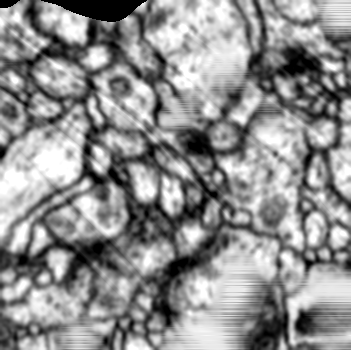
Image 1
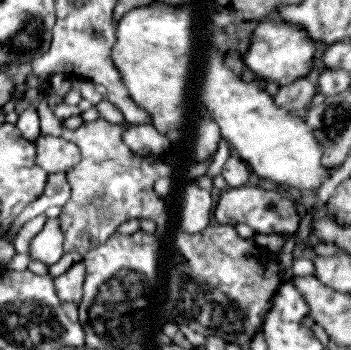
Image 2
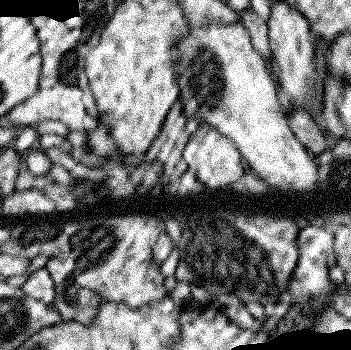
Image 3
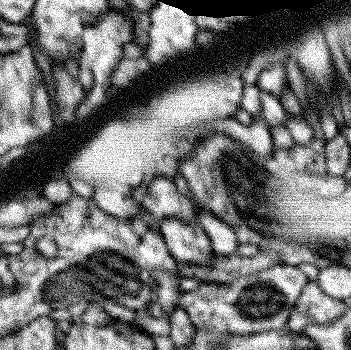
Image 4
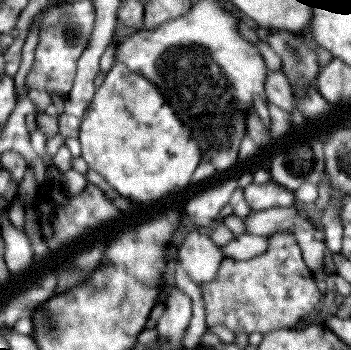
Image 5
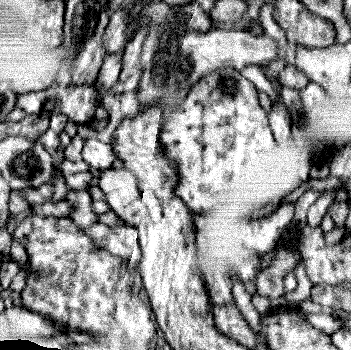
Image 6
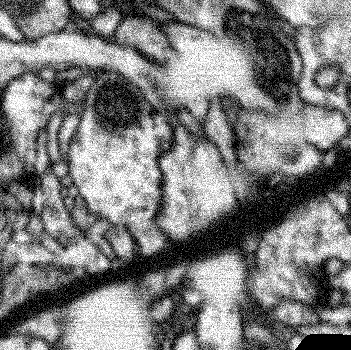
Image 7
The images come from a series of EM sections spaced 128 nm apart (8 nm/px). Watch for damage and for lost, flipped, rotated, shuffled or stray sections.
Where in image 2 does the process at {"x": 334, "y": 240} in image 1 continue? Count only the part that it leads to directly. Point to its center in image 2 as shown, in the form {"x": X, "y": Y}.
{"x": 30, "y": 229}

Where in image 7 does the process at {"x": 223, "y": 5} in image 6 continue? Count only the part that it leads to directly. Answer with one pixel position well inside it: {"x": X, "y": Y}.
{"x": 87, "y": 6}

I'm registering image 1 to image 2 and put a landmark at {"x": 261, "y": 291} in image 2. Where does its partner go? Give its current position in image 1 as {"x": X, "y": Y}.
{"x": 72, "y": 291}

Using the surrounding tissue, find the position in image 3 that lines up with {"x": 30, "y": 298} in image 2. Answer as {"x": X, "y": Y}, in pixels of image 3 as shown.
{"x": 5, "y": 290}

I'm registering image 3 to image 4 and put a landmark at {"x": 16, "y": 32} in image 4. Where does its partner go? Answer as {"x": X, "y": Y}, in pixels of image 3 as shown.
{"x": 319, "y": 46}

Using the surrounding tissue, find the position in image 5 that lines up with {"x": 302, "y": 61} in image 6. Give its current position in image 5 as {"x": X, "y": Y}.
{"x": 61, "y": 51}

